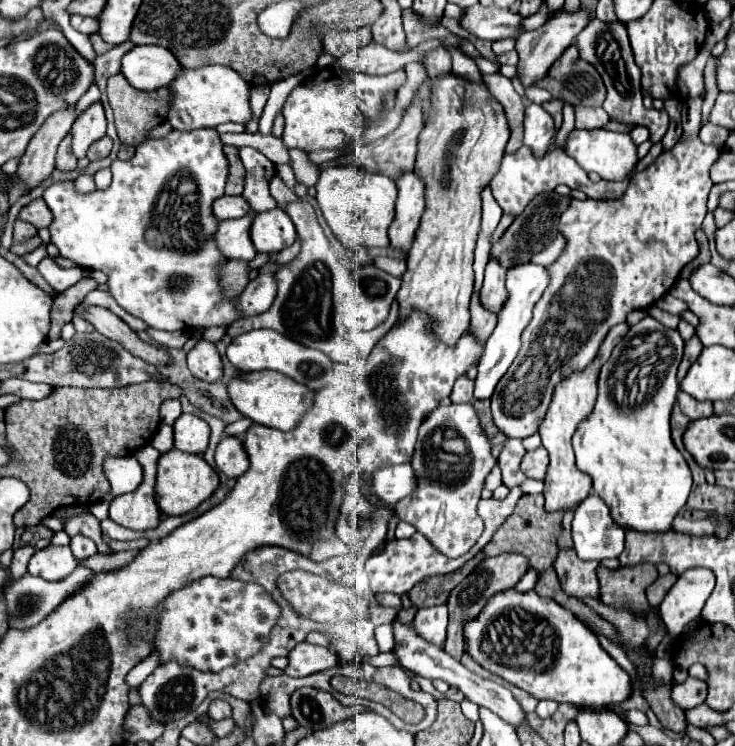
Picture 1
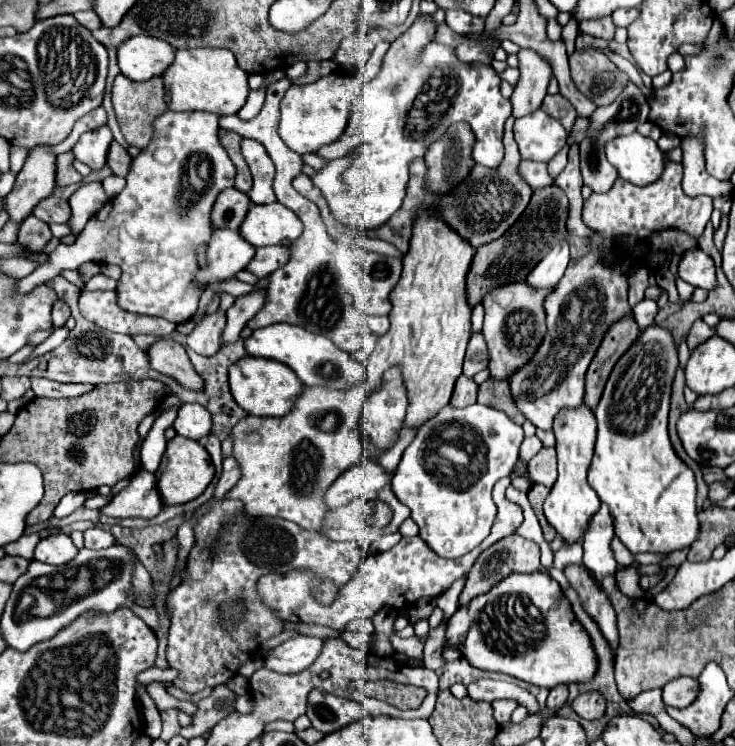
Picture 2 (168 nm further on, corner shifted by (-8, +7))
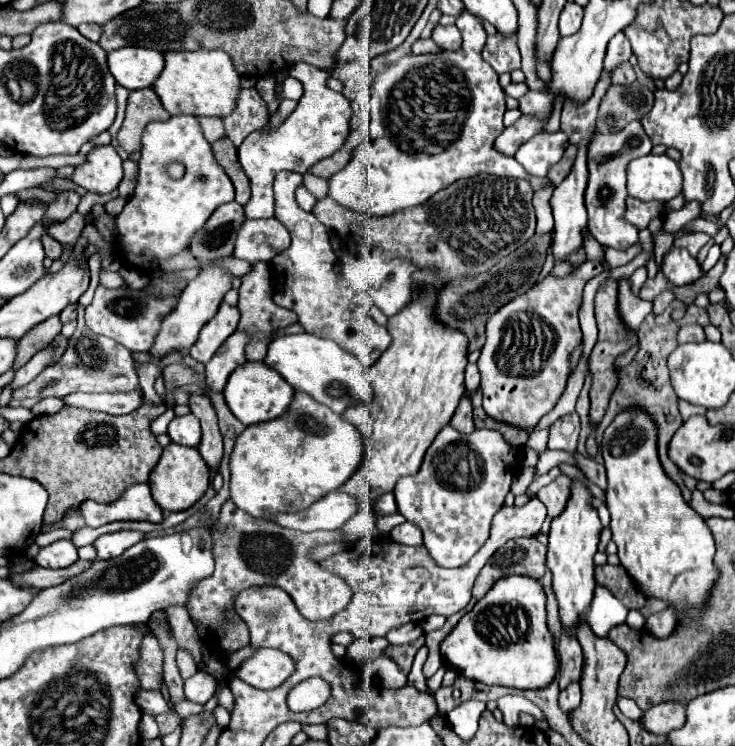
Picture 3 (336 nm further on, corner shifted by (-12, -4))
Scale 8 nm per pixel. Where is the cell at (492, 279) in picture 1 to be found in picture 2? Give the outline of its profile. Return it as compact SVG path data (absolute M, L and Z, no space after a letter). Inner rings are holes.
M508 284L494 288L484 296L482 304L486 310L484 316L484 338L488 342L490 352L490 374L492 378L508 378L514 370L518 370L522 364L530 360L530 356L536 352L540 340L544 338L546 324L544 324L544 308L542 302L550 290L532 290L528 284Z

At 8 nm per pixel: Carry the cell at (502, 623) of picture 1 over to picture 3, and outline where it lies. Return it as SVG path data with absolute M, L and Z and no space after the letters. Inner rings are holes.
M506 575L468 611L440 643L446 663L464 677L516 689L546 687L556 671L558 659L552 647L552 635L546 629L546 597L536 579Z

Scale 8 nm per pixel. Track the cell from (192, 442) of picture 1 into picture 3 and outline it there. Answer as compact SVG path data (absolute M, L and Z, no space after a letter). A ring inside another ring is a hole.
M188 413L182 417L174 417L168 425L168 435L174 443L186 445L186 447L198 447L202 431L200 431L200 421Z

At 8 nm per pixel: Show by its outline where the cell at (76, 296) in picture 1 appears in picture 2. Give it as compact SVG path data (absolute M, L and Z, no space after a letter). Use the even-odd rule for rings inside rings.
M58 300L58 302L54 304L54 310L52 310L54 328L60 328L60 326L64 326L68 318L70 318L70 308L68 308L68 306L66 306L62 300Z

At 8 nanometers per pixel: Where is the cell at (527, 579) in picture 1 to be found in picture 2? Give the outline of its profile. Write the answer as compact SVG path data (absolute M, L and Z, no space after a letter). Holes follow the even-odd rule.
M578 542L576 544L570 544L570 546L562 546L554 554L554 562L552 562L554 568L564 570L566 564L582 564L582 546Z

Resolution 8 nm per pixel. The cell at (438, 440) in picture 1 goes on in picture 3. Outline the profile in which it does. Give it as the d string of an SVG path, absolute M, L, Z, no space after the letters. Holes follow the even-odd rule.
M446 425L432 447L426 451L420 471L412 477L402 477L394 489L398 511L424 533L424 545L430 555L442 567L460 567L466 565L472 555L484 545L490 535L490 523L496 511L504 505L504 499L510 491L514 471L518 469L516 447L508 445L498 431L476 429L470 435L462 435L450 425Z

